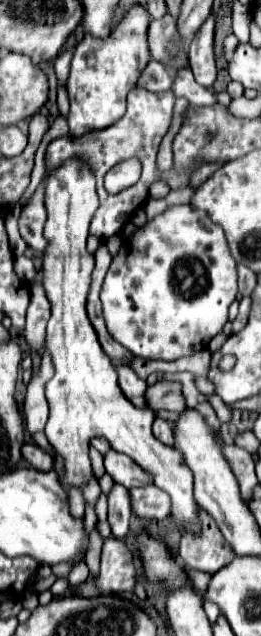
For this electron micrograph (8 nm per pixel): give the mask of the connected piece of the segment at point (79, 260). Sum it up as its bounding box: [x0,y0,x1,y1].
[43,159,201,535]

